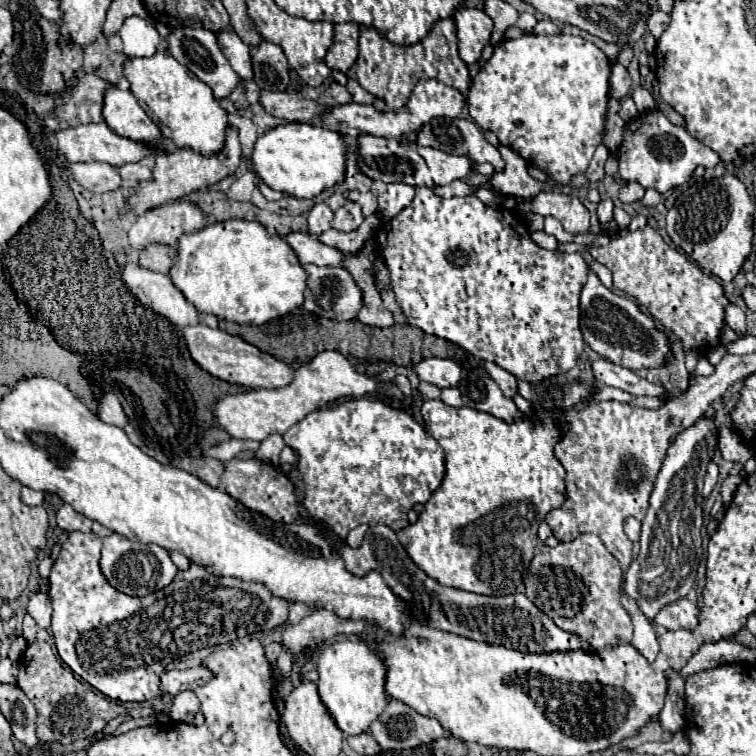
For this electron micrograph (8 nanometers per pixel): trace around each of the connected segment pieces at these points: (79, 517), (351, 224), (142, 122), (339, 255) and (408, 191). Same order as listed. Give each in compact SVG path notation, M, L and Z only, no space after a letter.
M62 504L62 508L56 514L56 522L66 532L74 532L74 530L90 532L92 528L92 520L86 518L84 514L78 514L70 504Z
M346 200L346 204L334 212L332 228L340 230L340 232L352 232L362 224L362 220L364 220L364 216L362 216L358 204L352 200Z
M118 86L106 90L104 120L114 132L118 132L118 136L126 136L128 140L142 140L142 144L154 144L158 152L164 150L160 128L140 108L130 90L120 90Z
M290 232L286 236L286 242L294 248L302 264L316 264L316 266L342 266L342 262L350 256L344 252L338 252L336 248L330 248L322 244L312 234L302 232Z
M388 184L386 192L378 196L378 212L384 220L392 220L406 208L414 198L414 186L408 184Z

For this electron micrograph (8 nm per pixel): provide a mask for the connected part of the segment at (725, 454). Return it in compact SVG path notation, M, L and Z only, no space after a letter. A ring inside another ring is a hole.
M720 428L718 450L724 460L738 462L738 464L746 464L754 456L752 450L748 448L748 444L744 444L744 440L738 438L730 428Z

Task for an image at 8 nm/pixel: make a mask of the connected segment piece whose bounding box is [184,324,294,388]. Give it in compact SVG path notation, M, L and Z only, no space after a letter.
M206 324L186 326L184 340L188 344L188 350L190 350L194 362L220 380L240 384L246 388L282 388L282 386L290 384L290 380L292 380L292 374L294 374L292 366L270 356L268 352L258 350L256 346L248 344L240 336L232 336L224 330L218 330L218 328L212 330Z

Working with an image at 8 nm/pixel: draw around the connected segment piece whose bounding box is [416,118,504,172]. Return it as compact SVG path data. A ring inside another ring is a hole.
M436 118L426 122L418 132L418 144L432 146L456 156L470 156L476 164L490 162L498 172L504 168L504 160L496 146L488 144L480 128L472 120L464 118Z

